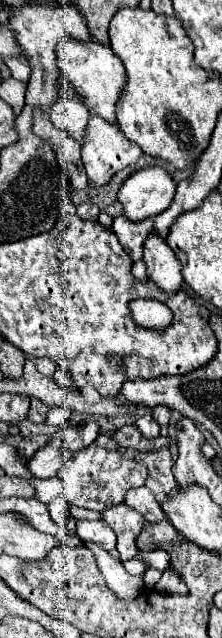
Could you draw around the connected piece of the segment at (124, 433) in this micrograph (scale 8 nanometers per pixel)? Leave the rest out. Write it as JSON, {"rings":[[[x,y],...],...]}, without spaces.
{"rings":[[[130,424],[130,426],[122,426],[120,430],[116,430],[116,442],[124,448],[134,448],[134,450],[146,450],[146,452],[156,452],[160,448],[170,446],[170,436],[158,436],[154,440],[146,440],[142,436],[142,432],[138,432],[138,426]]]}

